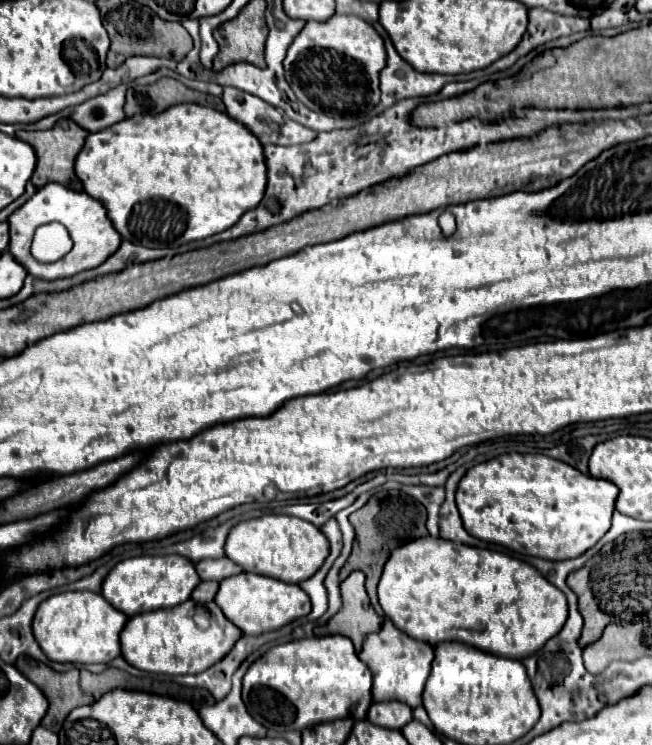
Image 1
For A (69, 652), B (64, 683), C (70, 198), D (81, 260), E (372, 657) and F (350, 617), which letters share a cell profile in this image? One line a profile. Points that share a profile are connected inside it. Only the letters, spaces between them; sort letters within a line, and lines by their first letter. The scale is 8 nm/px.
A
B
C D
E
F

